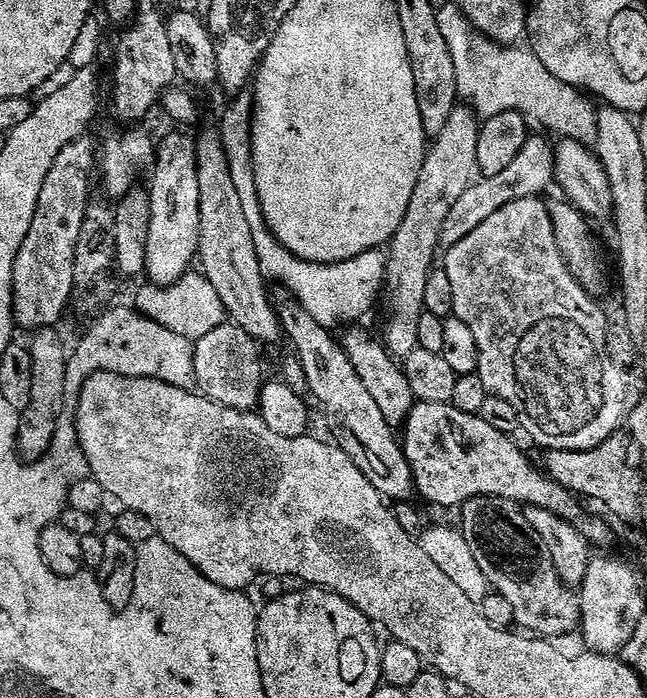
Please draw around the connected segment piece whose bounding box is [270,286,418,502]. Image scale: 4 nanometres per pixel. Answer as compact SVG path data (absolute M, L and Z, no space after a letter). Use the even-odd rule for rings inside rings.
M273 287L270 299L276 309L276 317L284 327L287 343L296 347L294 356L306 374L311 399L320 403L321 410L332 423L331 439L336 447L344 451L346 458L350 458L350 462L354 462L362 474L366 474L370 486L374 486L374 490L378 490L378 494L385 500L411 501L418 491L410 462L404 453L404 445L397 433L396 436L392 433L395 432L393 425L388 424L382 410L378 410L362 378L358 378L358 370L354 370L354 362L350 362L339 339L329 329L318 326L318 322L314 322L314 317L306 311L302 302L290 294L290 290Z

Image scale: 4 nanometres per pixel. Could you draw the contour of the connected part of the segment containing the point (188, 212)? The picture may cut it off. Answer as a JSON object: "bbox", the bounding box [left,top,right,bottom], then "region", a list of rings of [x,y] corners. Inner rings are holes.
{"bbox":[144,130,202,287],"region":[[[172,130],[168,137],[164,141],[159,141],[156,144],[156,163],[152,165],[150,169],[150,187],[148,188],[148,197],[150,198],[150,239],[146,245],[146,266],[144,267],[147,279],[151,283],[158,287],[170,287],[172,284],[178,282],[182,277],[190,272],[193,267],[194,261],[198,256],[198,249],[200,247],[200,227],[202,226],[202,218],[198,218],[198,150],[196,149],[196,141],[190,135],[187,136],[187,131],[184,130]]]}

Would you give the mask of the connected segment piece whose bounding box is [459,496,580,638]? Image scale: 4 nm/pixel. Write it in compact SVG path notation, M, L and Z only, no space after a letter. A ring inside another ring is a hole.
M479 496L463 504L460 514L459 527L470 554L474 554L474 562L486 574L489 589L510 602L516 623L525 633L536 638L556 638L552 636L568 636L580 628L579 595L558 578L546 542L526 522L521 505L506 498Z

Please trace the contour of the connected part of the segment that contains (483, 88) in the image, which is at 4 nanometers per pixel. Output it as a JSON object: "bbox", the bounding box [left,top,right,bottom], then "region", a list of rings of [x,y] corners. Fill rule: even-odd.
{"bbox":[438,2,598,145],"region":[[[445,2],[438,9],[438,26],[442,26],[442,38],[446,38],[446,46],[450,46],[450,55],[454,58],[460,100],[481,121],[494,118],[494,114],[536,108],[537,122],[549,128],[544,130],[557,132],[557,137],[565,140],[595,145],[598,134],[597,105],[579,88],[554,78],[554,74],[550,74],[550,70],[538,62],[531,50],[524,46],[496,44],[486,38],[486,34],[478,31],[468,21],[466,14],[458,10],[455,2]]]}

